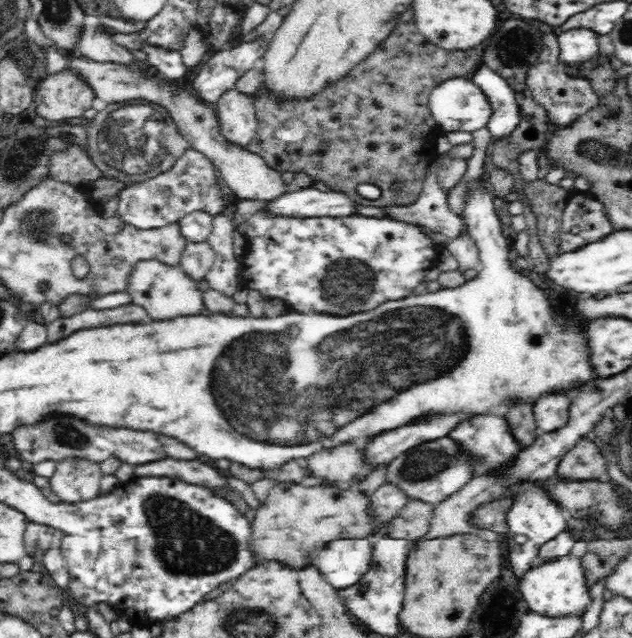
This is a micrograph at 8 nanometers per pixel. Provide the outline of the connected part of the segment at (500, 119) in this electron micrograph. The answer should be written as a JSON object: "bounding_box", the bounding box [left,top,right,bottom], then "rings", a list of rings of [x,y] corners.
{"bounding_box":[470,64,519,138],"rings":[[[479,64],[479,66],[470,74],[471,80],[476,87],[481,89],[481,92],[485,95],[485,99],[488,100],[489,107],[492,108],[492,113],[489,115],[488,131],[492,136],[501,138],[508,135],[519,122],[519,105],[516,103],[514,92],[508,85],[505,79],[502,79],[497,73],[494,73],[488,66]]]}

